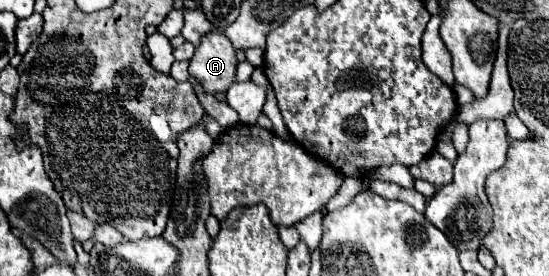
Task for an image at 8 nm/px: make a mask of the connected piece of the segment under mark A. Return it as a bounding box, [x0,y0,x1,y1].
[190,31,236,95]

